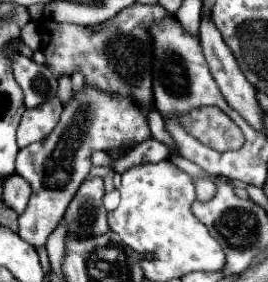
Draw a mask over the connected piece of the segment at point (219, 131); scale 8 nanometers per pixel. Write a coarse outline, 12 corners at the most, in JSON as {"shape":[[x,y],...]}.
{"shape":[[217,107],[193,109],[181,123],[217,151],[239,149],[241,129]]}

